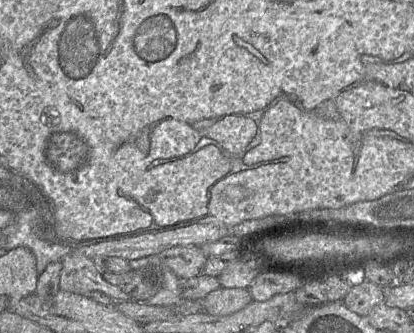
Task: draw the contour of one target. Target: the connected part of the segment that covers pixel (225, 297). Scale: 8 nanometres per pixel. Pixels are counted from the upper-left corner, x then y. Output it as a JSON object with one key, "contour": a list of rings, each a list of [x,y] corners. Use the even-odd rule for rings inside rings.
{"contour":[[[218,288],[202,299],[202,310],[210,315],[235,313],[253,301],[247,288]]]}

